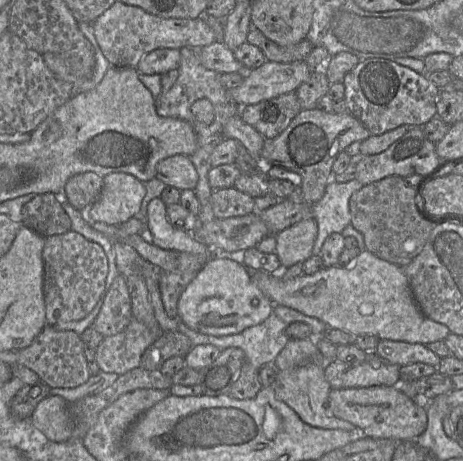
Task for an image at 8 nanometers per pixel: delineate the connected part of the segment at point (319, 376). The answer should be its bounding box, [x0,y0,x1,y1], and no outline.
[273,363,358,432]

